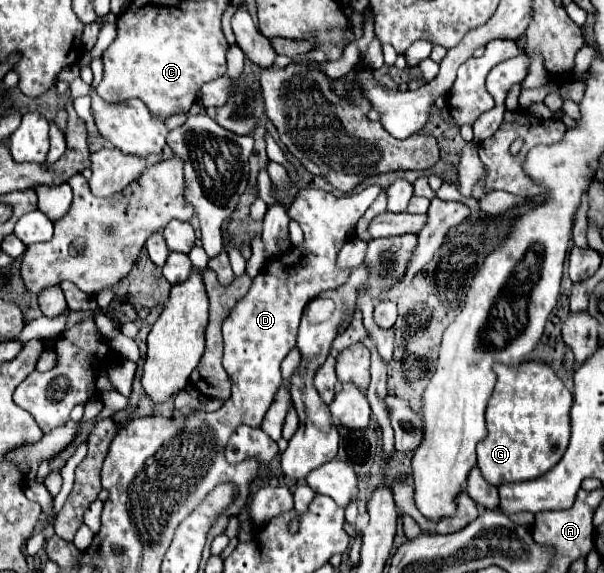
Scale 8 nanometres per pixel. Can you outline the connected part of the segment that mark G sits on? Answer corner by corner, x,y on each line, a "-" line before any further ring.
540,361
512,369
496,363
496,387
486,407
488,437
478,445
478,467
490,485
532,481
548,473
564,455
570,439
572,393
556,373

